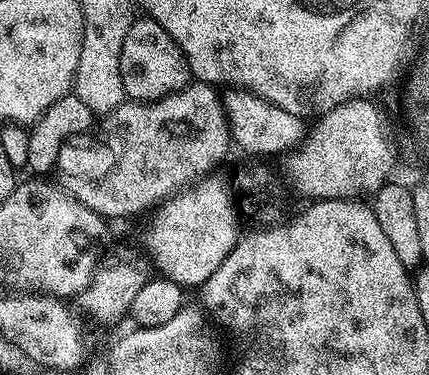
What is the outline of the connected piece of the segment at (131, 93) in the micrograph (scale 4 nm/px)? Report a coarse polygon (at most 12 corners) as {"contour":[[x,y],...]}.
{"contour":[[134,19],[119,74],[129,100],[189,87],[183,50],[159,22]]}

